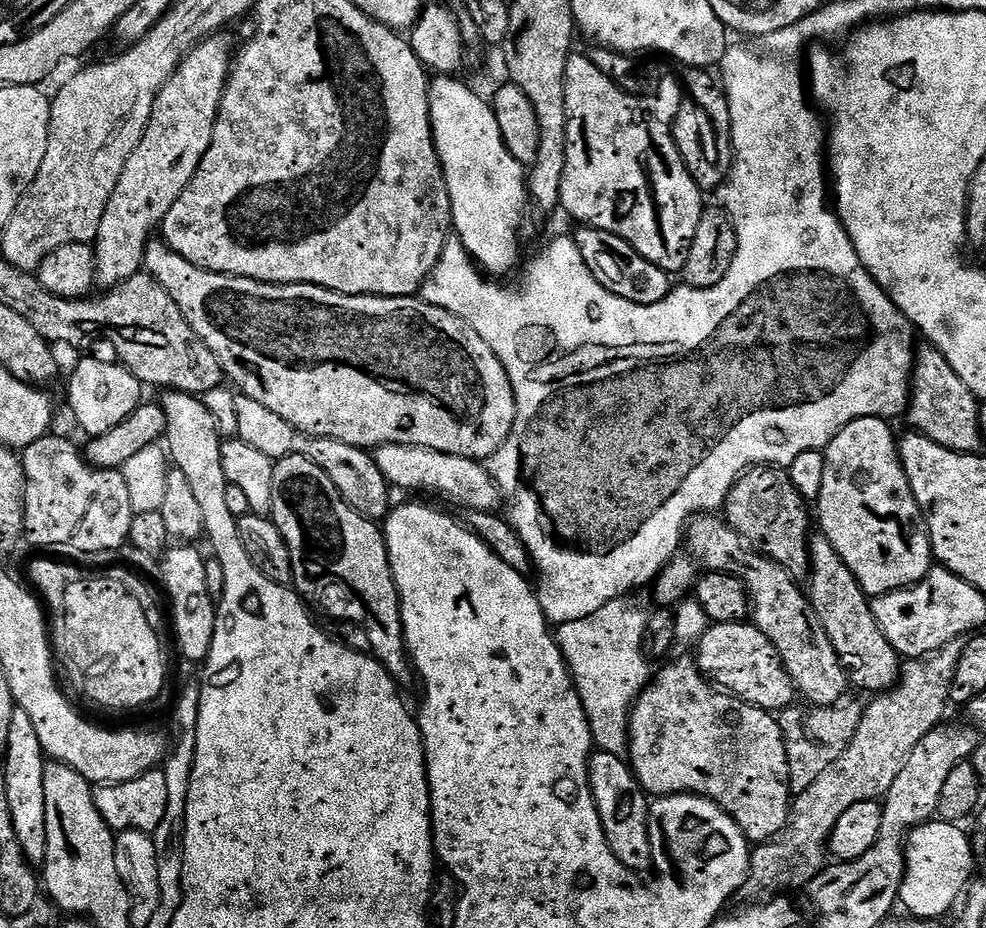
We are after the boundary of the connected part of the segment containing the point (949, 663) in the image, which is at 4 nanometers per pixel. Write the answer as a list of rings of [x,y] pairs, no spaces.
[[[947,644],[927,656],[909,659],[903,665],[895,688],[889,688],[865,707],[862,722],[850,746],[806,790],[791,801],[788,825],[773,839],[757,844],[750,852],[750,871],[742,889],[745,901],[775,898],[807,889],[812,879],[826,866],[826,845],[838,818],[858,802],[879,801],[894,786],[894,778],[906,766],[910,750],[939,728],[945,719],[944,711],[950,708],[950,689],[954,670],[964,644]]]

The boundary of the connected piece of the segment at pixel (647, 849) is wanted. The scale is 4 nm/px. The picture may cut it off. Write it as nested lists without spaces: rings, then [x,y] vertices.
[[[593,751],[588,760],[588,784],[592,787],[598,818],[604,827],[606,842],[614,858],[618,858],[618,862],[622,862],[622,866],[632,872],[647,873],[652,868],[652,847],[648,829],[650,797],[636,781],[636,773],[632,771],[629,761],[624,756]]]

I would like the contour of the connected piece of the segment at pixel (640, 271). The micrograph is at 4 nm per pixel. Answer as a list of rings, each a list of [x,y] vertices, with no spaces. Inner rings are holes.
[[[587,226],[575,230],[574,239],[578,250],[582,250],[582,262],[586,262],[590,274],[594,274],[594,278],[598,278],[598,282],[606,286],[610,294],[618,294],[618,298],[626,298],[635,304],[657,304],[673,291],[673,277],[654,266],[654,262],[642,258],[642,254],[638,254],[638,250],[630,246],[630,242],[618,238],[618,234]]]

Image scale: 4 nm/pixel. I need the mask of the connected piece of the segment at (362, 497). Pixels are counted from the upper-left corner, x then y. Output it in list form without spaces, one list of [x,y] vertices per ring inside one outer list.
[[[243,394],[237,395],[234,407],[238,409],[236,436],[246,442],[246,446],[254,446],[254,450],[266,454],[274,462],[285,460],[287,456],[304,456],[307,460],[313,460],[328,475],[330,482],[334,482],[338,494],[342,494],[344,501],[358,514],[377,522],[387,517],[390,511],[390,485],[382,470],[378,470],[375,455],[371,451],[355,448],[325,436],[308,436],[302,430],[290,426],[286,418],[278,418],[274,410],[266,410],[262,402]]]

